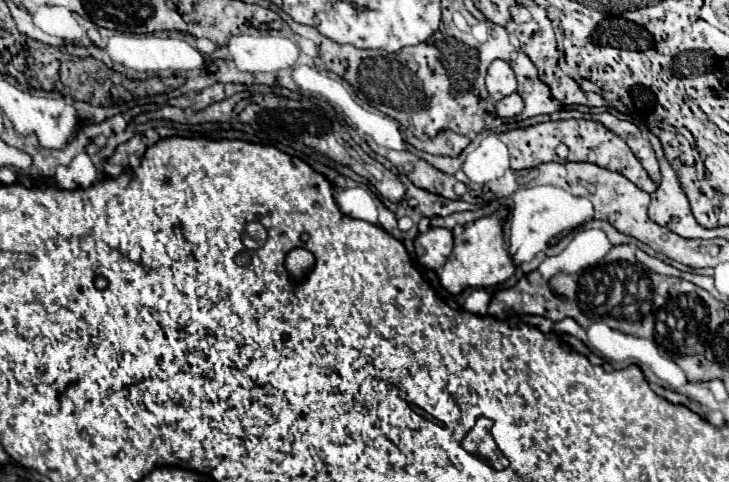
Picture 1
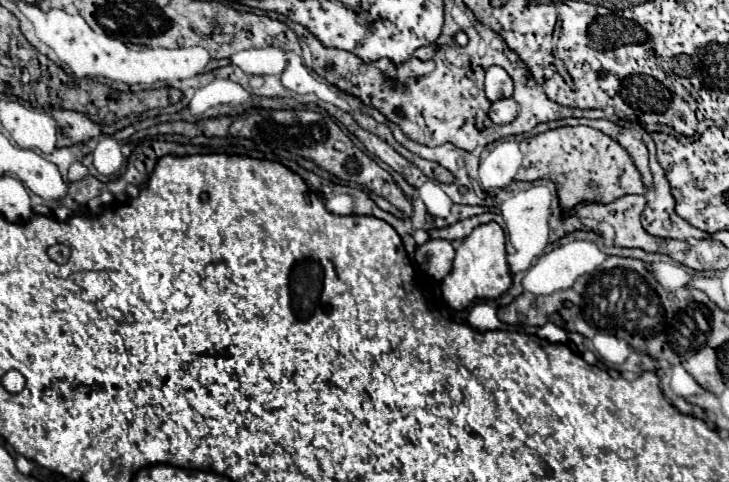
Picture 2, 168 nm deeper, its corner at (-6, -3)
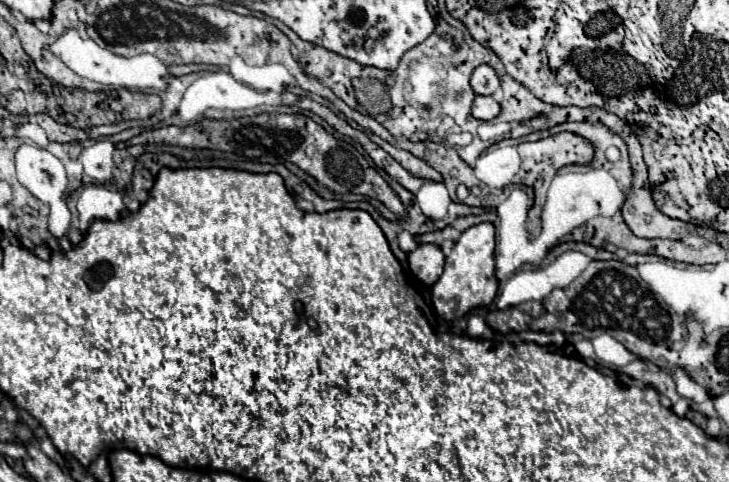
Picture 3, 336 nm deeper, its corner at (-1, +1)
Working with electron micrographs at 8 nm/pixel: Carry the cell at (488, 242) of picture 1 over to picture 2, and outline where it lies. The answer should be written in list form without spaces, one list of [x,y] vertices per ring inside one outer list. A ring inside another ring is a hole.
[[[496,222],[480,224],[464,238],[456,250],[454,266],[450,274],[442,280],[442,296],[454,308],[462,310],[476,300],[494,300],[502,296],[512,286],[510,266],[506,262],[506,236]]]

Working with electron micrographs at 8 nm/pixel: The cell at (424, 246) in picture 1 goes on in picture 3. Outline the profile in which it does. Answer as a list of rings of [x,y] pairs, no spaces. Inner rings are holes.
[[[421,244],[409,256],[411,256],[409,258],[409,270],[411,270],[411,274],[419,282],[423,282],[425,286],[433,286],[439,280],[439,276],[443,274],[445,256],[443,256],[443,252],[437,246],[433,246],[433,244]]]

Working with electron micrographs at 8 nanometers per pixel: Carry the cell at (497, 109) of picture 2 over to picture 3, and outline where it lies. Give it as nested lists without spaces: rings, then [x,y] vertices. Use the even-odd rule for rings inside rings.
[[[475,96],[471,114],[473,114],[477,120],[489,122],[489,120],[493,120],[493,118],[499,114],[499,110],[501,110],[501,106],[495,102],[493,96]]]

